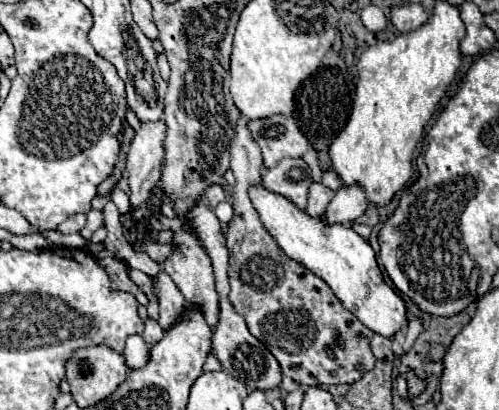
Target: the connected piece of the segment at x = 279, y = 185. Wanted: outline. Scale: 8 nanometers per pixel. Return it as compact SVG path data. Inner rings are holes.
M293 157L281 159L275 167L263 173L261 181L269 191L281 193L287 199L291 199L299 209L305 209L307 191L313 181L309 175L309 167L303 159L293 159Z

